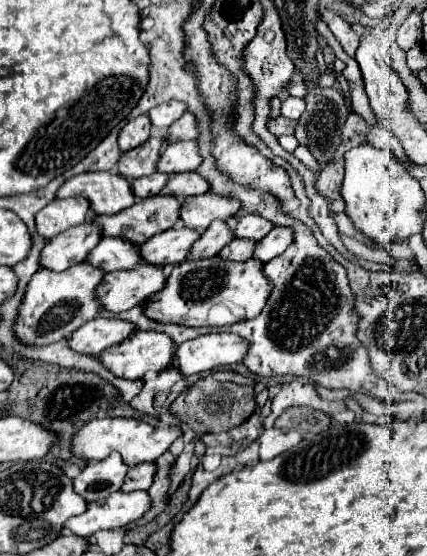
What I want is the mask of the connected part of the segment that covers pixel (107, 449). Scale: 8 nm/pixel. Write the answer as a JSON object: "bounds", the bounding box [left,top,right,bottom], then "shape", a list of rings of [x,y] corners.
{"bounds":[73,417,183,467],"shape":[[[113,417],[113,419],[93,419],[89,421],[73,439],[73,451],[81,459],[105,459],[113,451],[121,453],[123,463],[133,467],[137,463],[145,461],[157,461],[169,447],[171,443],[181,437],[183,431],[179,427],[153,427],[145,421],[137,419],[127,419],[127,417]]]}

